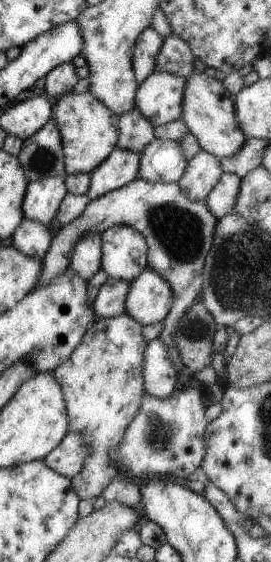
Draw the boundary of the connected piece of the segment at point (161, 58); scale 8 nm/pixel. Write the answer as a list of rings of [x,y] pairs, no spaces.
[[[171,34],[159,51],[155,70],[189,78],[197,72],[193,67],[195,59],[191,47],[181,37]]]

